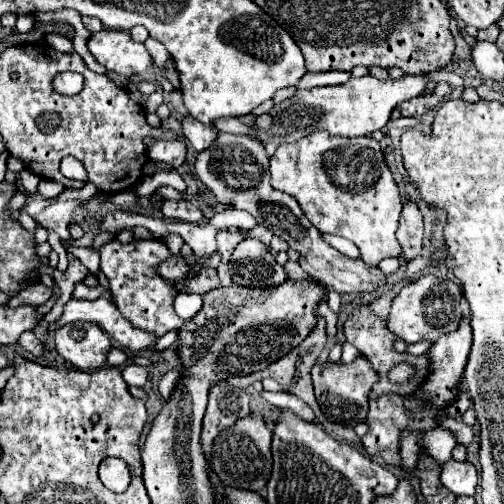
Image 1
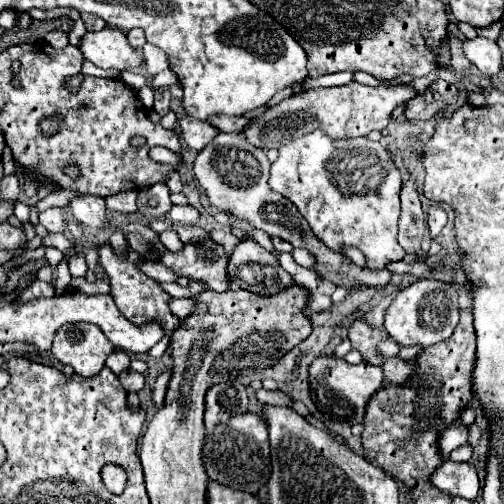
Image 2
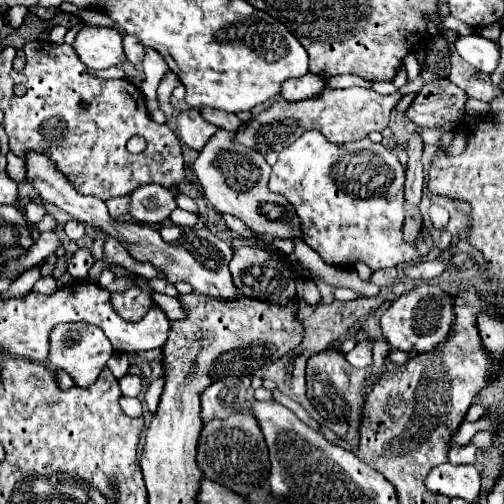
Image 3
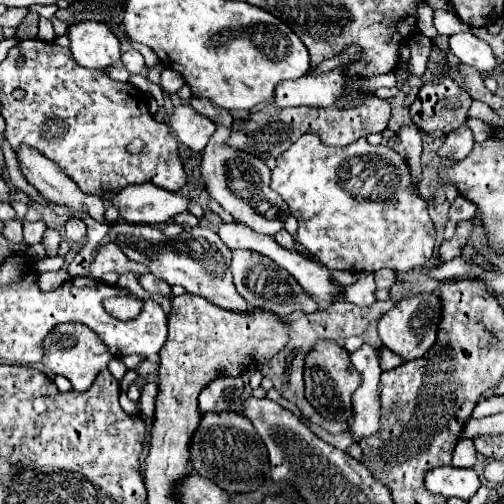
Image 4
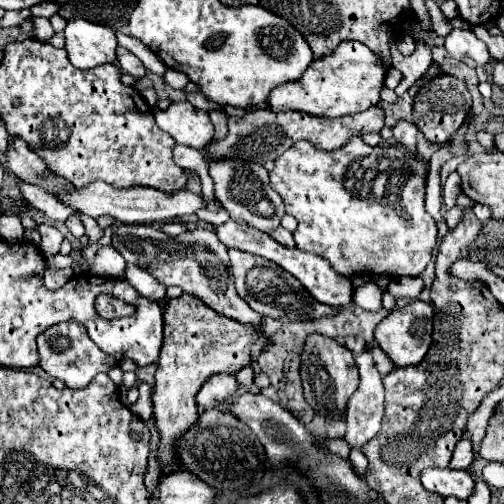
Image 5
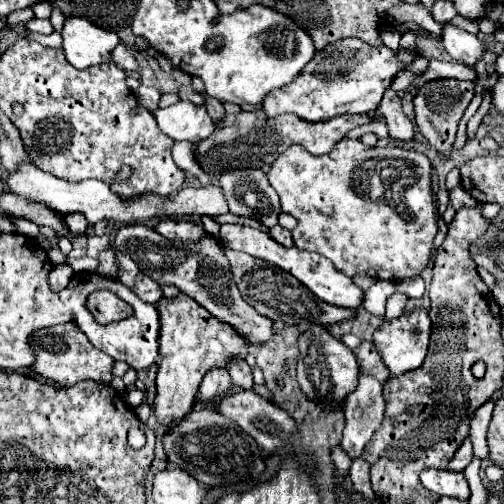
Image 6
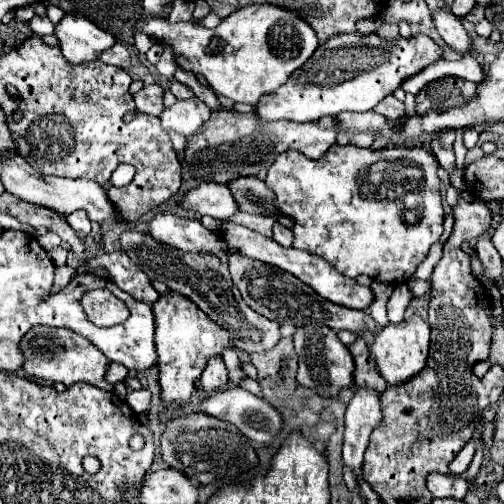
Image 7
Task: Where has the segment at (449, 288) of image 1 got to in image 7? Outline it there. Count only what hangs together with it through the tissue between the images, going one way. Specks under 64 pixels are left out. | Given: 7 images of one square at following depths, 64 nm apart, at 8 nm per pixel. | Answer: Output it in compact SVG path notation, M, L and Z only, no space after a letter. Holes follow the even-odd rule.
M412 316L402 324L388 324L386 328L382 328L374 338L370 352L374 354L374 362L380 376L388 382L388 386L392 386L404 384L404 380L412 380L412 376L418 376L424 370L428 348L430 348L430 326L422 318Z

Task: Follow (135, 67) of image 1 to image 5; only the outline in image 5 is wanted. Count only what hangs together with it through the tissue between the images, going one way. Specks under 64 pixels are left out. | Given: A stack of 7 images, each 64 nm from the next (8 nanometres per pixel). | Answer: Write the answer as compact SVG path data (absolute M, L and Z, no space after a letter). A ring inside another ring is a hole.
M84 18L68 20L66 30L66 52L72 66L80 70L96 68L106 62L116 62L116 34L110 28L92 24Z

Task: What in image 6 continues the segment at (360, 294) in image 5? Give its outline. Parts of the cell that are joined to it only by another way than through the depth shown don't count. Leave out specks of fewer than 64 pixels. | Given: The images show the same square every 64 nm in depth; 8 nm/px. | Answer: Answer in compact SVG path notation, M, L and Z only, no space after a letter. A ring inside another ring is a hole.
M376 280L364 296L364 310L368 310L370 314L384 318L384 306L386 300L394 294L394 284L390 280Z

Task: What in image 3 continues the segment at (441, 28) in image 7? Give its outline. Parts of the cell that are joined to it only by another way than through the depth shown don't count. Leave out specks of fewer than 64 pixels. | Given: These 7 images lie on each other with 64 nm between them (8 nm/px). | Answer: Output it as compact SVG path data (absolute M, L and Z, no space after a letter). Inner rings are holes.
M478 34L460 36L454 42L454 48L460 54L460 58L464 58L468 64L472 64L474 68L478 68L484 74L492 74L498 66L500 50L496 48L494 42L478 36Z

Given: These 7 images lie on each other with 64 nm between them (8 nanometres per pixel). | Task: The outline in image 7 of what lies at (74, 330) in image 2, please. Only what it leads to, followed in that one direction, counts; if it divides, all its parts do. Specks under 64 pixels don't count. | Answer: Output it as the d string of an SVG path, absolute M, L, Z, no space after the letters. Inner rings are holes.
M34 326L28 334L20 340L20 352L24 356L22 370L28 376L42 378L48 382L62 382L64 386L72 386L76 382L88 382L102 390L114 390L112 384L104 380L108 360L106 356L96 350L86 338L80 334L66 330L66 328L48 328L48 326Z

